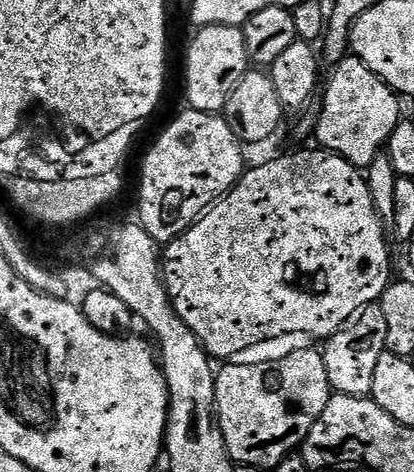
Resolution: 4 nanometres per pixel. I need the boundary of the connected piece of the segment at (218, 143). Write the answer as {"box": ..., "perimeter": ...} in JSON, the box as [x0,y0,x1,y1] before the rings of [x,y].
{"box":[137,107,245,243],"perimeter":[[[190,107],[184,110],[184,113],[156,139],[155,146],[148,151],[147,158],[143,161],[143,174],[139,177],[137,221],[145,231],[149,231],[149,235],[157,243],[173,241],[186,229],[191,228],[216,201],[226,197],[235,188],[245,172],[244,146],[233,127],[229,127],[226,116],[202,113]]]}

